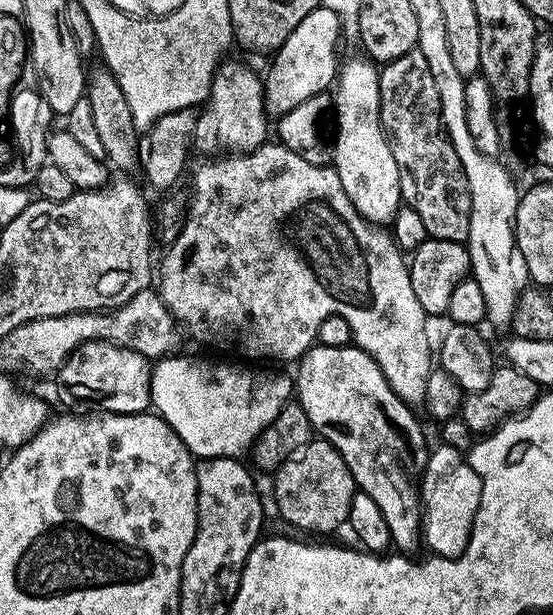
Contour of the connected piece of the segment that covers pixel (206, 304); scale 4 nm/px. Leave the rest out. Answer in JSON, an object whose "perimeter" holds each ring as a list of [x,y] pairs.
{"perimeter":[[[266,144],[258,150],[238,153],[236,156],[221,156],[218,162],[209,162],[193,178],[193,192],[188,203],[187,213],[177,230],[172,242],[168,243],[165,259],[161,262],[161,286],[159,293],[173,317],[182,327],[189,329],[189,334],[197,342],[205,346],[214,346],[217,350],[230,350],[241,360],[257,360],[253,358],[293,358],[301,355],[314,345],[317,330],[329,315],[337,315],[350,325],[352,341],[363,352],[370,354],[379,364],[387,384],[410,408],[417,408],[424,403],[427,396],[427,376],[435,369],[435,350],[429,347],[429,334],[425,331],[427,316],[415,300],[415,288],[411,288],[409,262],[406,255],[393,241],[388,229],[369,222],[351,204],[347,192],[343,192],[343,184],[339,180],[332,165],[320,166],[303,160],[303,156],[295,156],[287,147],[280,144]]]}

